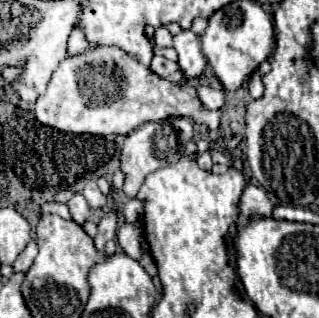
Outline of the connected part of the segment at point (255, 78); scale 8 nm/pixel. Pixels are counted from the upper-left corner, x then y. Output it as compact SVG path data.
M254 72L248 80L248 88L250 88L250 96L252 98L260 98L262 92L264 92L264 86L262 86L262 78L260 78L260 72Z

